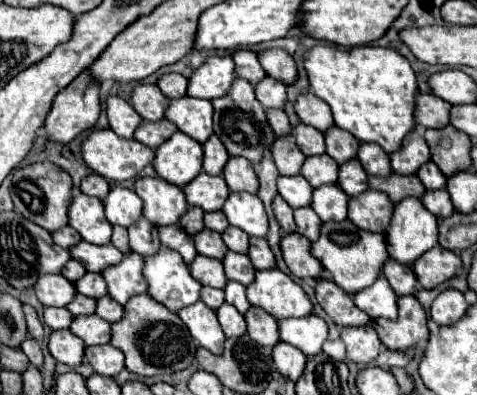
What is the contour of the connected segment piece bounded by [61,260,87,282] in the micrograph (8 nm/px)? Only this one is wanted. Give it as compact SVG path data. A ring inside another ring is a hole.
M69 260L67 266L61 270L61 274L63 274L67 280L71 280L71 282L79 280L79 276L83 276L83 272L87 272L87 270L85 270L79 262L75 262L75 260Z

